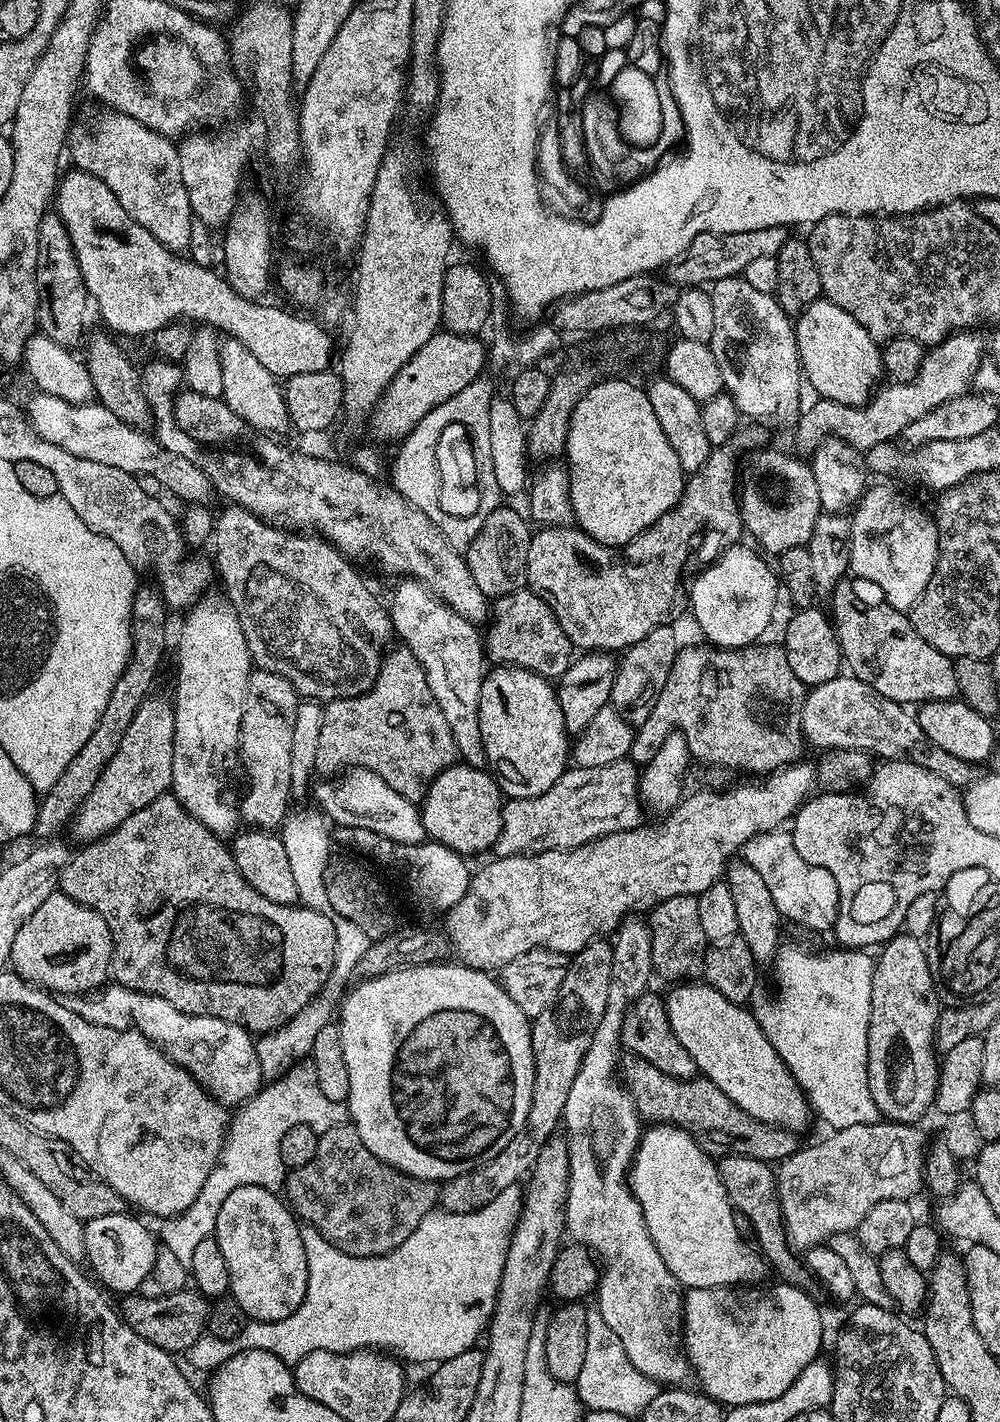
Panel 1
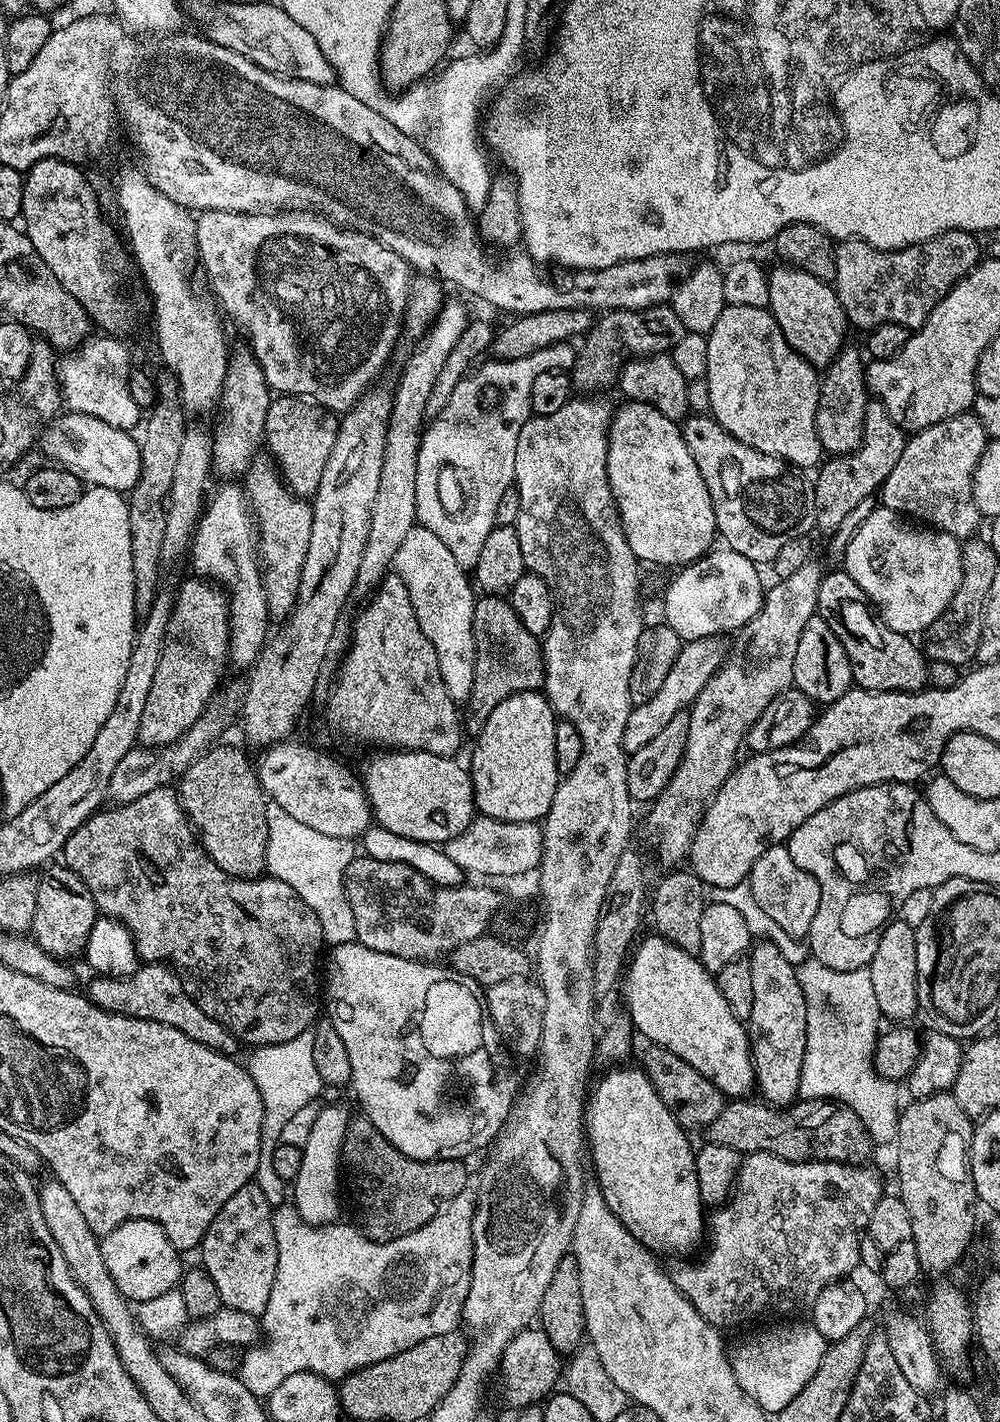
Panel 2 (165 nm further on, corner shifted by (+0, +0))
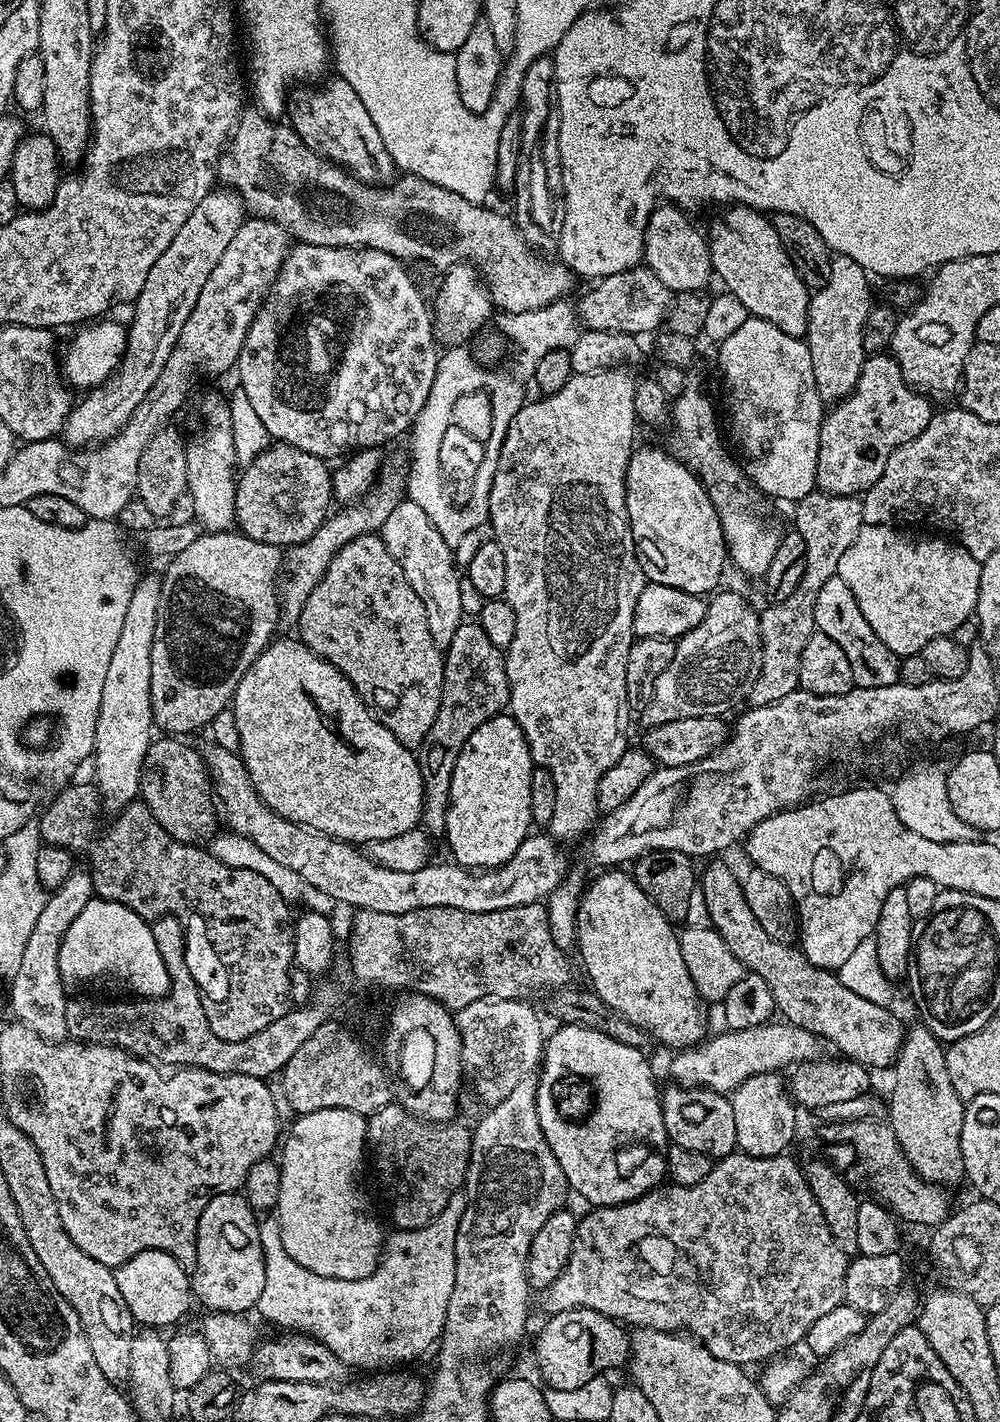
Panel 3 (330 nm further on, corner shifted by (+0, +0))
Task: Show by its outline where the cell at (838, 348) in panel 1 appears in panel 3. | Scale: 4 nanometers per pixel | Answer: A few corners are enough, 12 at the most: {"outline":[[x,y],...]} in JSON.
{"outline":[[728,206],[713,273],[749,316],[808,330],[810,289],[771,219]]}

